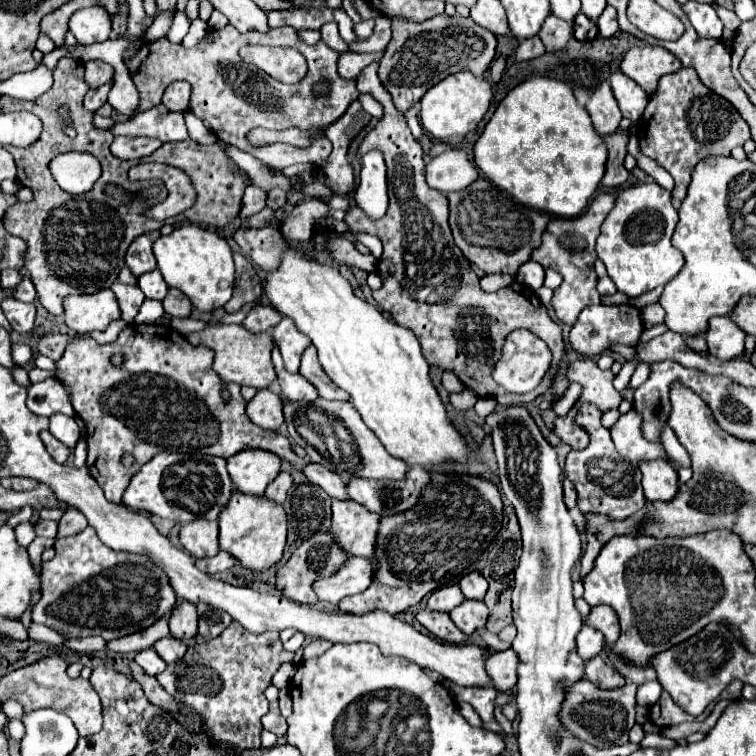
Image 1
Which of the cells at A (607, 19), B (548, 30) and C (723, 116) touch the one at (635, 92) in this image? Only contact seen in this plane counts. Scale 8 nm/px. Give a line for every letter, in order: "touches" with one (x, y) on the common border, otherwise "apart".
A: apart
B: apart
C: touches (643, 110)

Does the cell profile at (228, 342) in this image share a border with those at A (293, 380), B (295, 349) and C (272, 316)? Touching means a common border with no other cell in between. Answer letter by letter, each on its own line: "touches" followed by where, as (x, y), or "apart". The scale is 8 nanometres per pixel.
A: touches (273, 364)
B: touches (272, 338)
C: touches (251, 331)

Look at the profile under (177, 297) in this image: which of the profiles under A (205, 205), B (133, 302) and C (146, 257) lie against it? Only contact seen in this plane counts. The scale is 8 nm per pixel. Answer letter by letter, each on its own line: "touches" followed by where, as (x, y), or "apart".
A: apart
B: apart
C: apart

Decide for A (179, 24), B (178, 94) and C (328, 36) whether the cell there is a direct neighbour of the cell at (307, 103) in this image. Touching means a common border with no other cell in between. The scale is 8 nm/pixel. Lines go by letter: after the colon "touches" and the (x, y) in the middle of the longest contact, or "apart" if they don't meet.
A: touches (170, 41)
B: touches (190, 90)
C: touches (330, 47)

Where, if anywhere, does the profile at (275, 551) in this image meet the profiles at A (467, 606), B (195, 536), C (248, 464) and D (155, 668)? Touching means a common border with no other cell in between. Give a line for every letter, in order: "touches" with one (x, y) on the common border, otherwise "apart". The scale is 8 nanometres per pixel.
A: apart
B: touches (218, 533)
C: touches (247, 493)
D: apart

